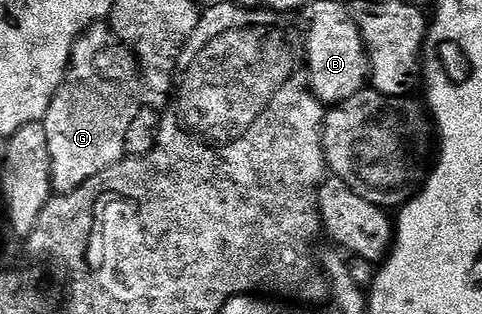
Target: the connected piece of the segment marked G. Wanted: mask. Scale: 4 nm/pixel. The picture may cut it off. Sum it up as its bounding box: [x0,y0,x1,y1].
[41,22,145,192]

